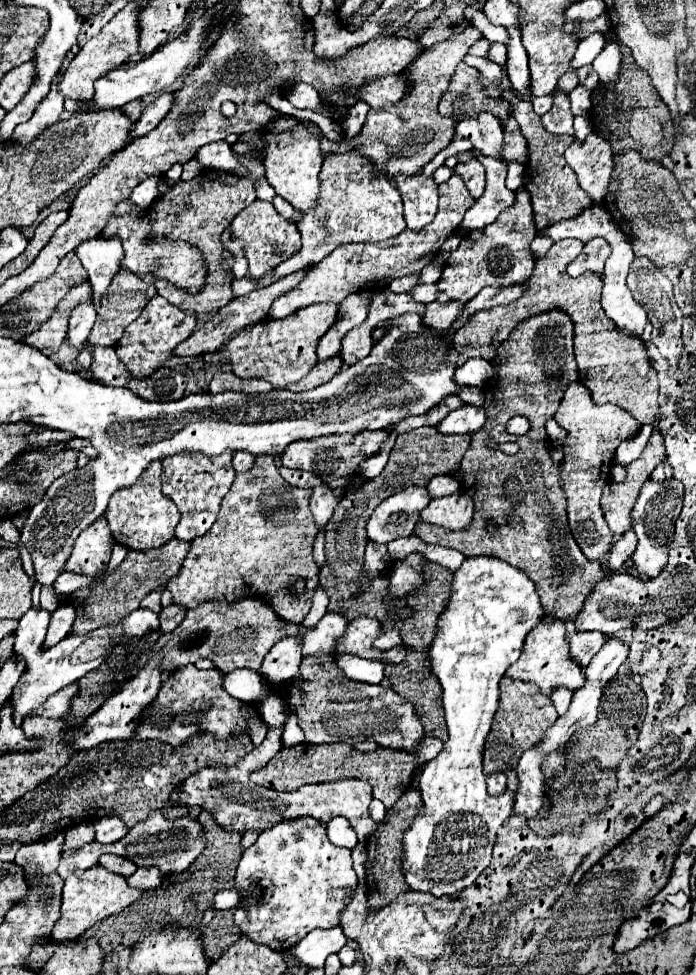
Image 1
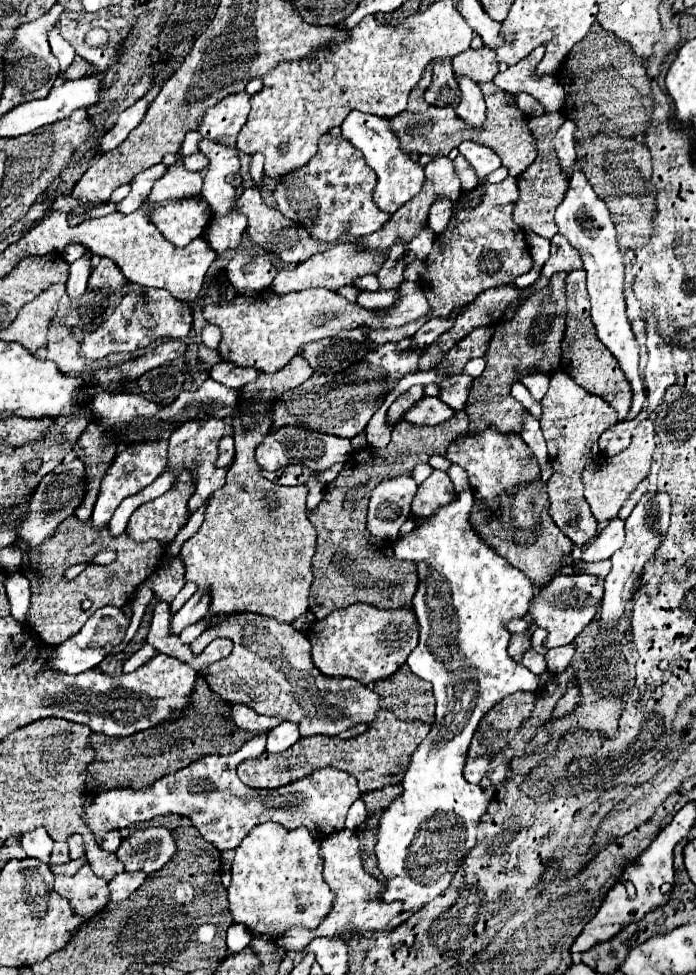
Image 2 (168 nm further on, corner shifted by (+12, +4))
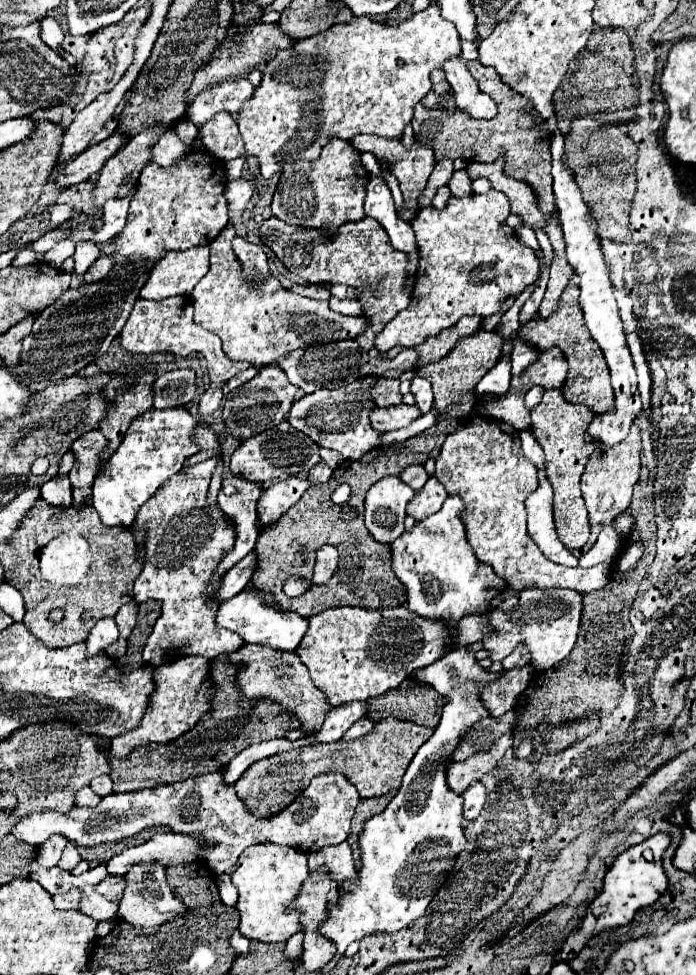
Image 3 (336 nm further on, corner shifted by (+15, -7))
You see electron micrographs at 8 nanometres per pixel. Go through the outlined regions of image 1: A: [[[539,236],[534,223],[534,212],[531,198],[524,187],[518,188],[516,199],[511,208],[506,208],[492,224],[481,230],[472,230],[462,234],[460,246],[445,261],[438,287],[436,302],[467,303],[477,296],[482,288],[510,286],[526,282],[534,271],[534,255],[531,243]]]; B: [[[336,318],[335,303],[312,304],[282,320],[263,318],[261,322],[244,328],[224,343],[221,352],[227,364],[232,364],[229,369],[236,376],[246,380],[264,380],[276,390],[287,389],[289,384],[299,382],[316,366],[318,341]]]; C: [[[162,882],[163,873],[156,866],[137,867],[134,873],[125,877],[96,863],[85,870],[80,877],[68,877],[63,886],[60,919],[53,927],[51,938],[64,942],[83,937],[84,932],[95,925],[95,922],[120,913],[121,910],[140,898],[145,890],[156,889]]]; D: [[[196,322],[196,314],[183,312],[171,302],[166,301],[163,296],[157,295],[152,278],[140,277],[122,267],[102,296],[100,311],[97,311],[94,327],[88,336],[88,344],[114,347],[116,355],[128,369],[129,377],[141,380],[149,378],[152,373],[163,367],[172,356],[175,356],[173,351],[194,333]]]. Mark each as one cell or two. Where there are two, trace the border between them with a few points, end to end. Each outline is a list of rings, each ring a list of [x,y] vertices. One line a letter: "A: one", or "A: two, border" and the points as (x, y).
A: one
B: one
C: two, border (126, 877), (125, 879), (130, 885), (141, 888), (144, 891)
D: two, border (156, 295), (123, 330), (115, 341), (114, 346)

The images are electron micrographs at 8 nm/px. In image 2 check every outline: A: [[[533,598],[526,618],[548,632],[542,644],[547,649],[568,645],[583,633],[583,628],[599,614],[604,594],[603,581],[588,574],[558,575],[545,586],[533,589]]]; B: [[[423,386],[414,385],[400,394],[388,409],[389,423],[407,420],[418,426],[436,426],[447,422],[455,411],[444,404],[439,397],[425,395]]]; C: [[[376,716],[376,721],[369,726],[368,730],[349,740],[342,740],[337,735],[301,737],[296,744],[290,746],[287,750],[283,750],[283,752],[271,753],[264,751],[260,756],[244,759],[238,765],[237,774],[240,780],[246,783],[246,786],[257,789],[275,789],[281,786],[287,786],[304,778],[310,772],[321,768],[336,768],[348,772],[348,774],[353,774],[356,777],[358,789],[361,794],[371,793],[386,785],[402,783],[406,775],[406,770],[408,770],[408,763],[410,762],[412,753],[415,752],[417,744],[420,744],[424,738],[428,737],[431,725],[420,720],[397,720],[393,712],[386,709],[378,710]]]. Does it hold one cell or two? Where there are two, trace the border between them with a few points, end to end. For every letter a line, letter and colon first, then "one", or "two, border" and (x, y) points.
A: one
B: two, border (424, 394), (401, 416), (403, 419)
C: one

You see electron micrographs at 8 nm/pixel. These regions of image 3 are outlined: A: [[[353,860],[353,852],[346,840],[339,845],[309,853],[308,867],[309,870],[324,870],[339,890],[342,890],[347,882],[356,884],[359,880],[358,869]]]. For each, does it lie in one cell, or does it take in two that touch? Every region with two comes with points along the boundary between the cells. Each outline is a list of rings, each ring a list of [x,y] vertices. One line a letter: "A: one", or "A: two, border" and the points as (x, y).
A: one

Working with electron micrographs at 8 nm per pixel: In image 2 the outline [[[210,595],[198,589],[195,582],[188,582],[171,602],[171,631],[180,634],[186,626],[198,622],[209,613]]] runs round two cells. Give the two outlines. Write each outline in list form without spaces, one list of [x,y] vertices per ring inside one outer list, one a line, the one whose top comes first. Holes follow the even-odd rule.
[[[188,582],[186,585],[180,590],[174,601],[171,602],[171,615],[178,612],[181,606],[184,606],[187,600],[190,599],[191,596],[195,594],[199,589],[195,582]]]
[[[199,589],[189,600],[172,615],[171,631],[180,634],[186,626],[198,622],[209,613],[210,595],[205,589]]]

